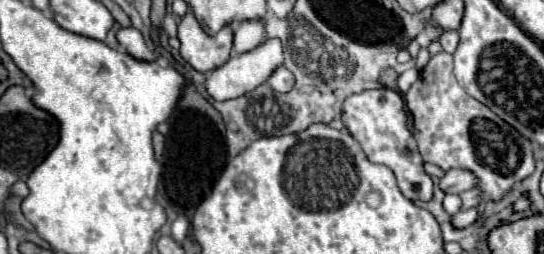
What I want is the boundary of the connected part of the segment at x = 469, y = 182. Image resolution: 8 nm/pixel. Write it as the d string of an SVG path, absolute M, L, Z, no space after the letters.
M450 169L442 179L440 179L440 187L446 193L462 193L468 189L478 187L476 183L476 175L472 175L472 171L464 171L464 169Z

